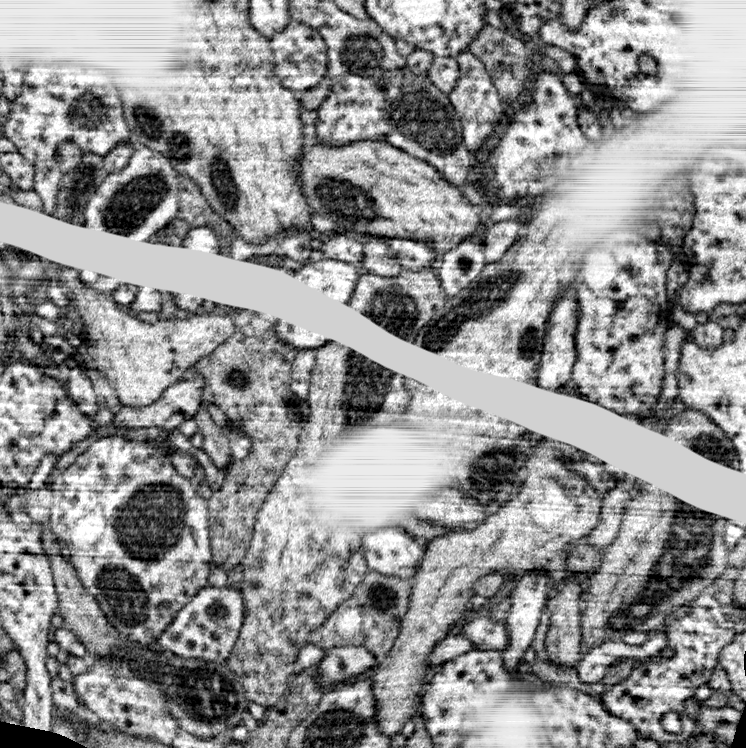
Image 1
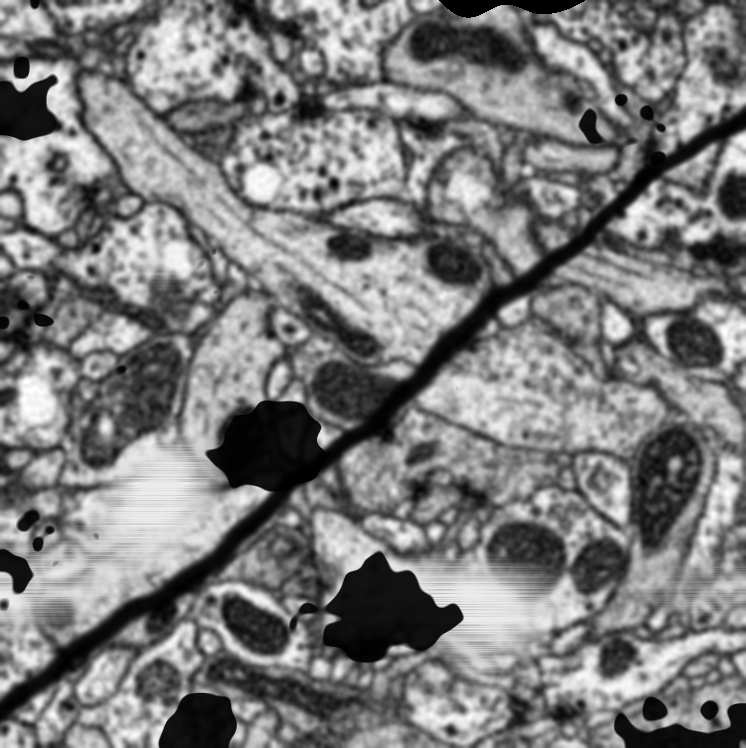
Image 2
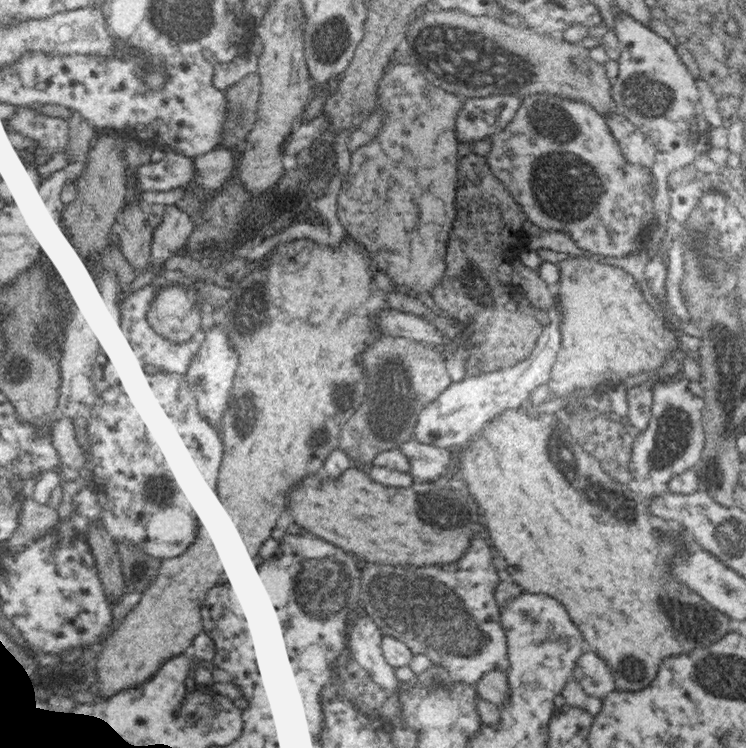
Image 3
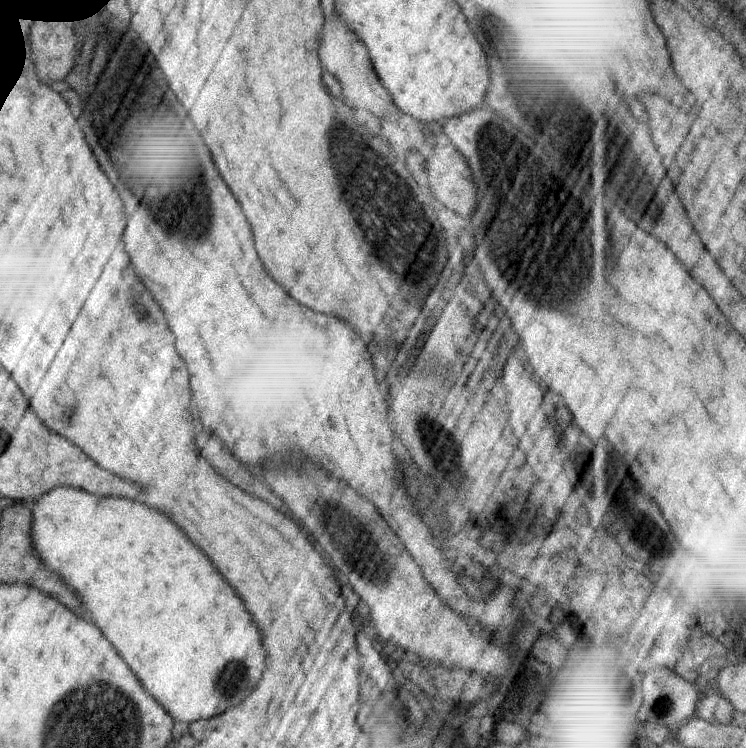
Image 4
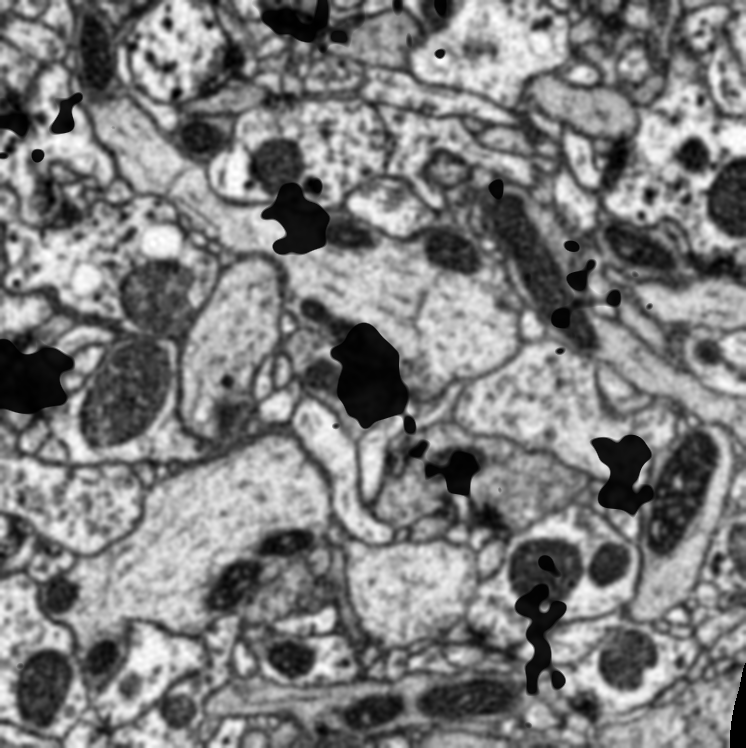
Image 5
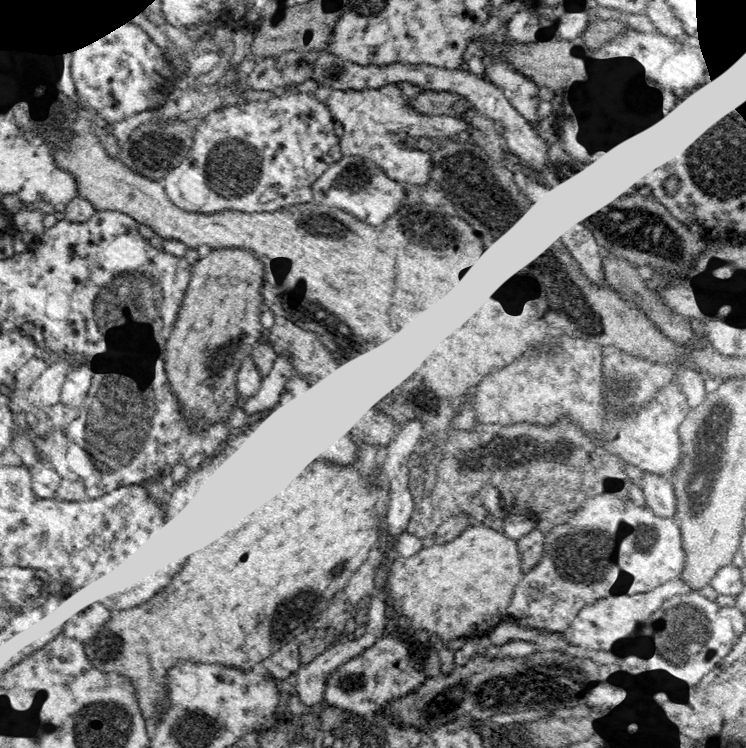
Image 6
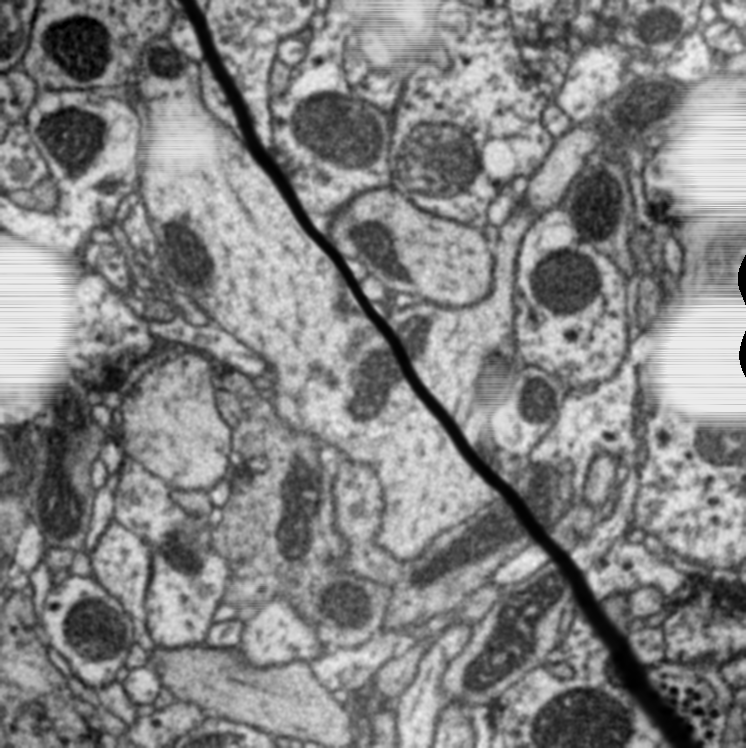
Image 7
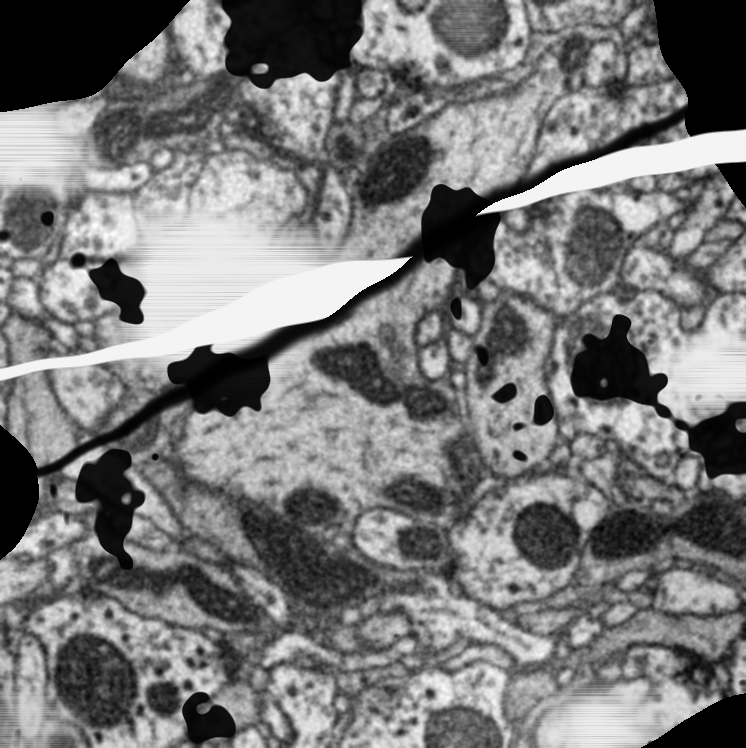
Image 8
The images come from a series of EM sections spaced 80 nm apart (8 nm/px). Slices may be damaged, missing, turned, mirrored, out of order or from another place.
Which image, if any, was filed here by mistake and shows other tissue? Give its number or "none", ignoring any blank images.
4

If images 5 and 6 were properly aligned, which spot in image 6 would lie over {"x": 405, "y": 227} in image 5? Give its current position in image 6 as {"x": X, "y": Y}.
{"x": 368, "y": 207}

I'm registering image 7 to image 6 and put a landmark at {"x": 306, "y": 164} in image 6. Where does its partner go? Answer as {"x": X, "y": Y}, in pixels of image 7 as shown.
{"x": 560, "y": 356}

